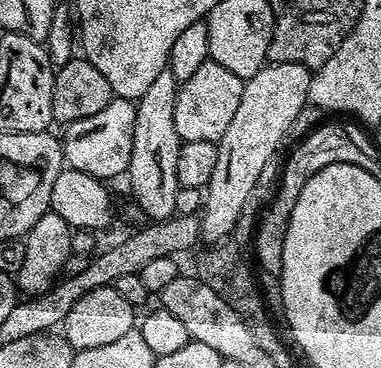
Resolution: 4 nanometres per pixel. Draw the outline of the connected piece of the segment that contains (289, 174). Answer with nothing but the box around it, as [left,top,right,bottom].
[254,122,358,277]

